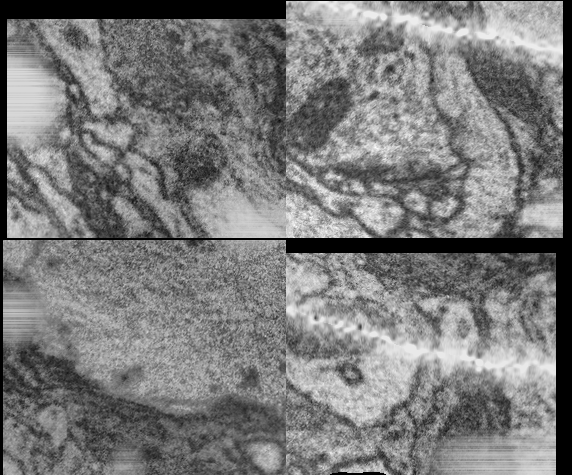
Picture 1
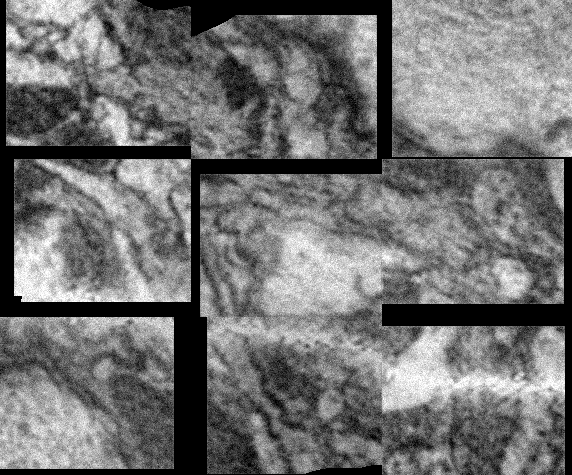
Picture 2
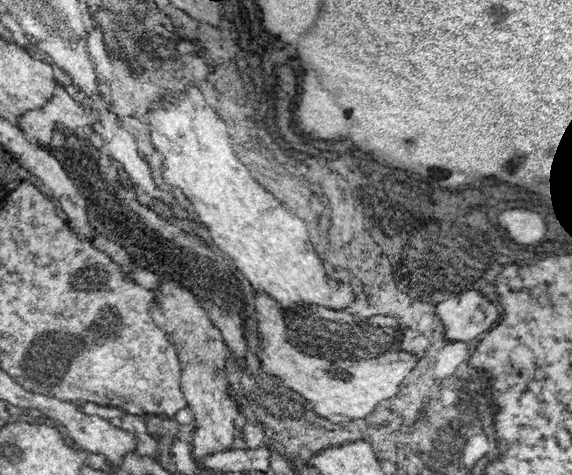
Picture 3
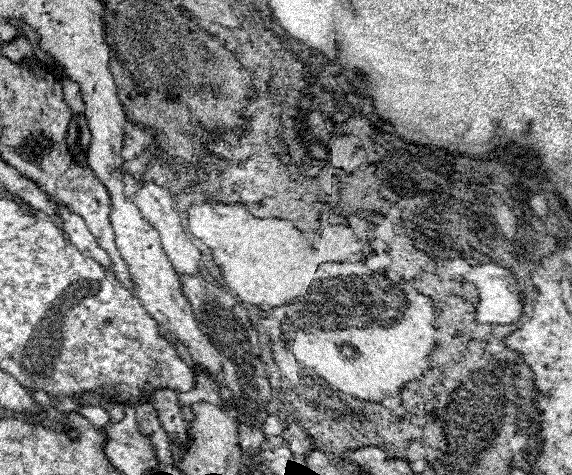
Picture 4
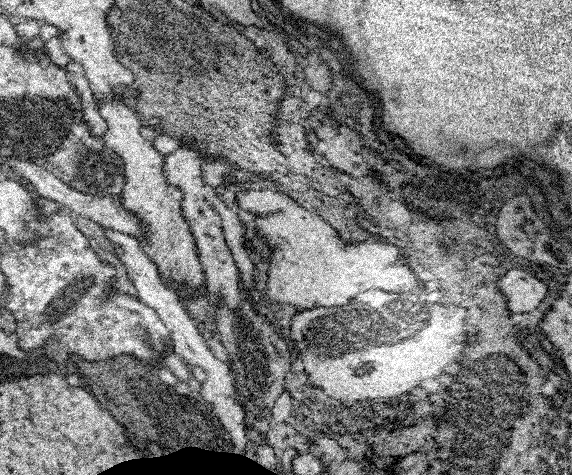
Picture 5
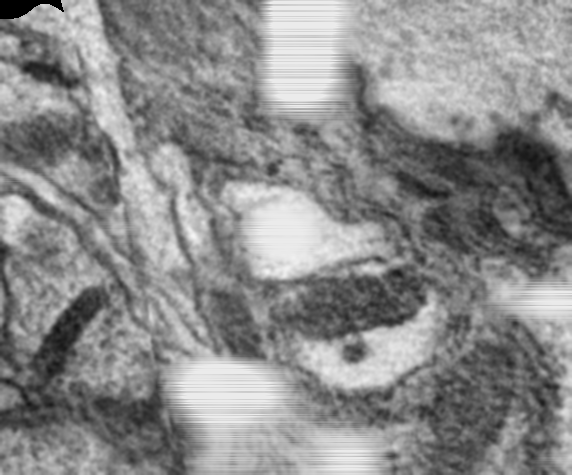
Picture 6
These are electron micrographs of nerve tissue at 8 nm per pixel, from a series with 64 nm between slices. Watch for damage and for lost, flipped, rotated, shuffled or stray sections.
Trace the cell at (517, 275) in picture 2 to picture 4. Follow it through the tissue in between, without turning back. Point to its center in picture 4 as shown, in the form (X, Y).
(501, 302)

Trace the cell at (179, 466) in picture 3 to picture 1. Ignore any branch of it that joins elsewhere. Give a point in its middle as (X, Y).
(444, 207)

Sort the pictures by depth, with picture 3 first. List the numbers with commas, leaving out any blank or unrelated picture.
3, 1, 4, 6, 5, 2

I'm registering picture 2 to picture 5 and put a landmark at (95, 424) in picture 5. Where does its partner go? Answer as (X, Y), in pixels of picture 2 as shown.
(87, 433)

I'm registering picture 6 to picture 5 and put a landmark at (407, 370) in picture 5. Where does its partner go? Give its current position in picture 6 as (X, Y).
(403, 355)

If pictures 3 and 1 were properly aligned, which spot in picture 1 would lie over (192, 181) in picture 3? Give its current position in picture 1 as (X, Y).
(193, 195)

